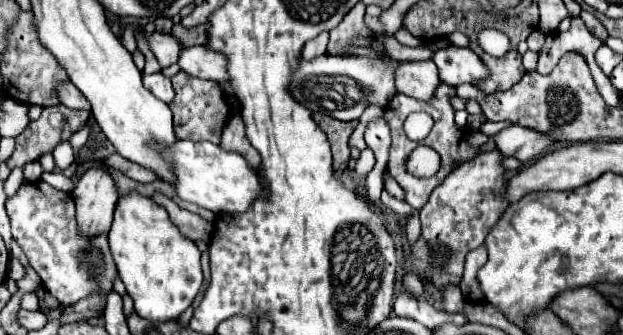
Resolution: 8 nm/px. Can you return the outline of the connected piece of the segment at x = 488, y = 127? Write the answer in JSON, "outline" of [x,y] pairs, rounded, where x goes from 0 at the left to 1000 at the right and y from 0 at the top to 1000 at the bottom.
{"outline":[[[778,361],[772,379],[769,379],[769,391],[772,397],[778,397],[782,409],[788,409],[788,403],[798,403],[801,391],[807,391],[811,379],[817,379],[820,373],[820,361],[801,361],[801,367],[791,367],[791,361]]]}

